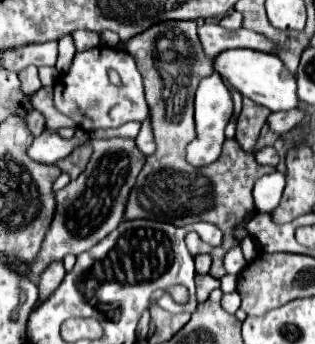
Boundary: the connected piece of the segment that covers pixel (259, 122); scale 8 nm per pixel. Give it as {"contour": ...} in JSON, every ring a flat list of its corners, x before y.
{"contour":[[244,98,244,106,236,126,236,140,246,152,254,152,254,146,260,136,260,128,264,126,270,110,254,104,250,98]]}

